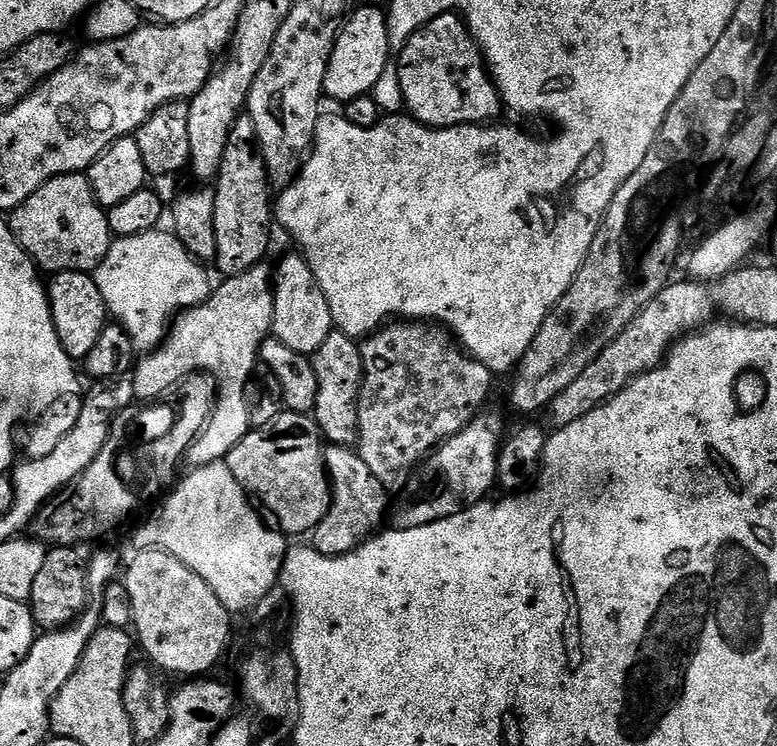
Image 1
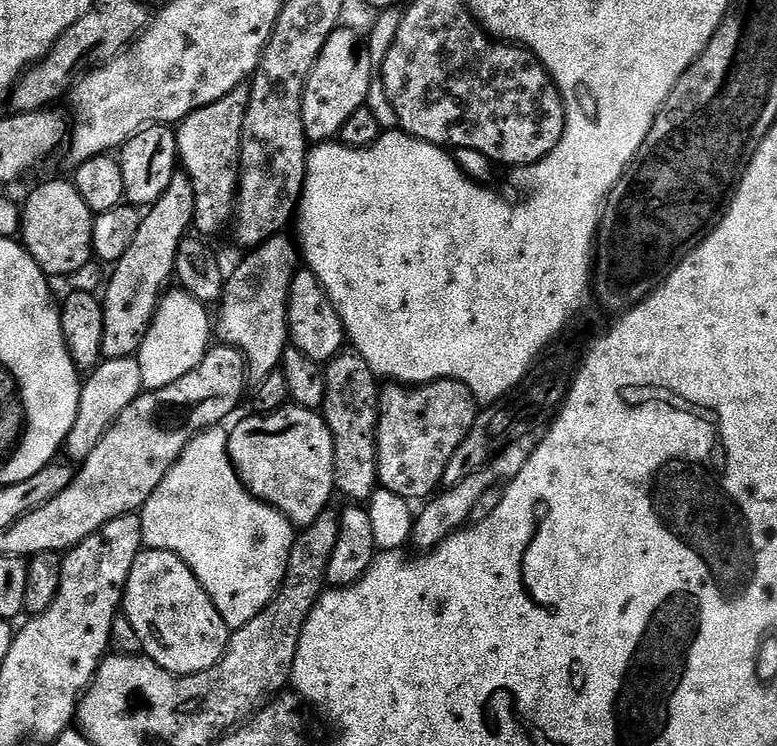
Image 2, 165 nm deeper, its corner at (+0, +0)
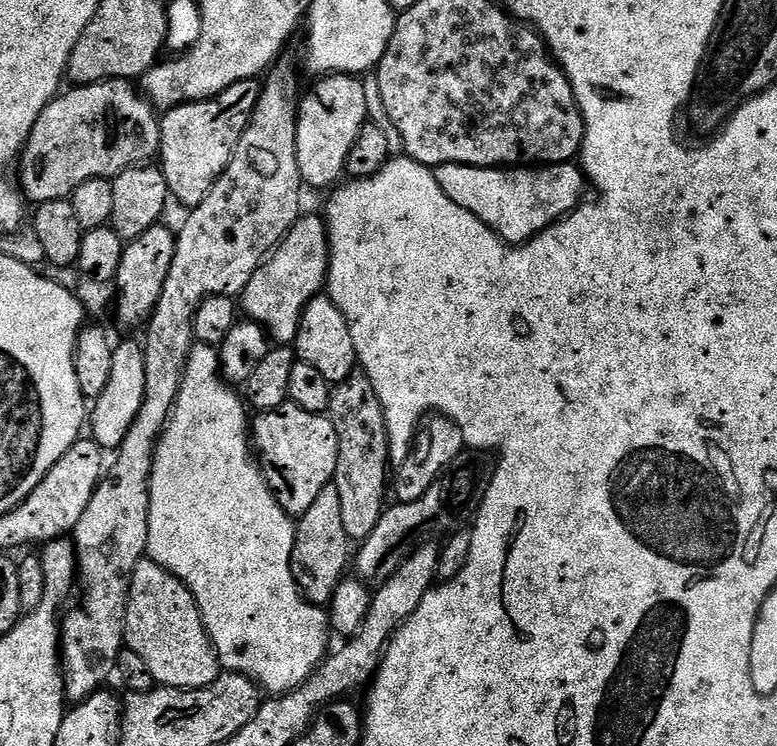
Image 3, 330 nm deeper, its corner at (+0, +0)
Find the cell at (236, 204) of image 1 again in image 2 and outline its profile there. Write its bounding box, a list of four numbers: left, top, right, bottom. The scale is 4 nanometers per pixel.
[175,83,251,233]

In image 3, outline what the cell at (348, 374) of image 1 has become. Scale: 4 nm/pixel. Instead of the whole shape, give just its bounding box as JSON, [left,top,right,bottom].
[326,370,390,542]

